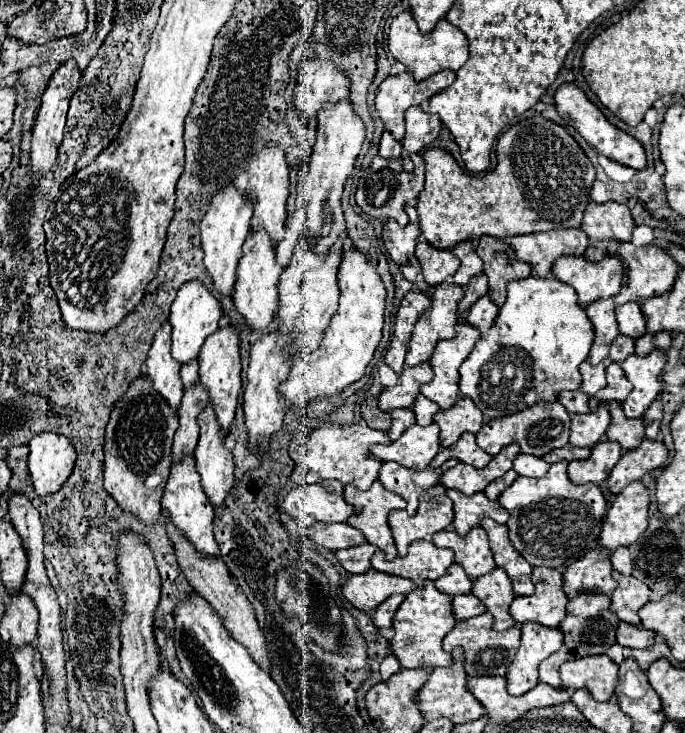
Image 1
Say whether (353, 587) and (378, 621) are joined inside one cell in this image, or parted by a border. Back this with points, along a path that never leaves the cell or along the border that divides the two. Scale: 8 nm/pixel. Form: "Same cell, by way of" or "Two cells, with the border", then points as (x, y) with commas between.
Two cells, with the border (371, 613), (380, 604), (382, 604), (384, 600), (387, 600), (390, 596), (392, 596), (392, 594), (406, 595)

